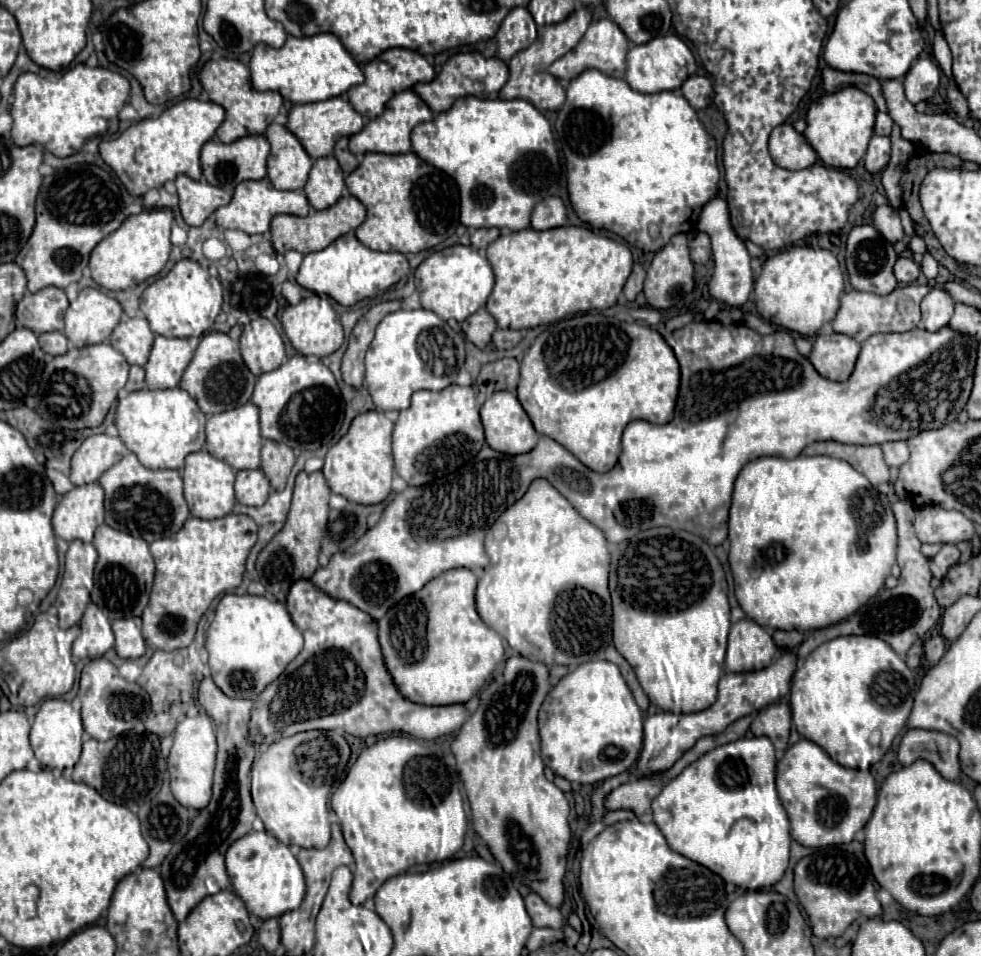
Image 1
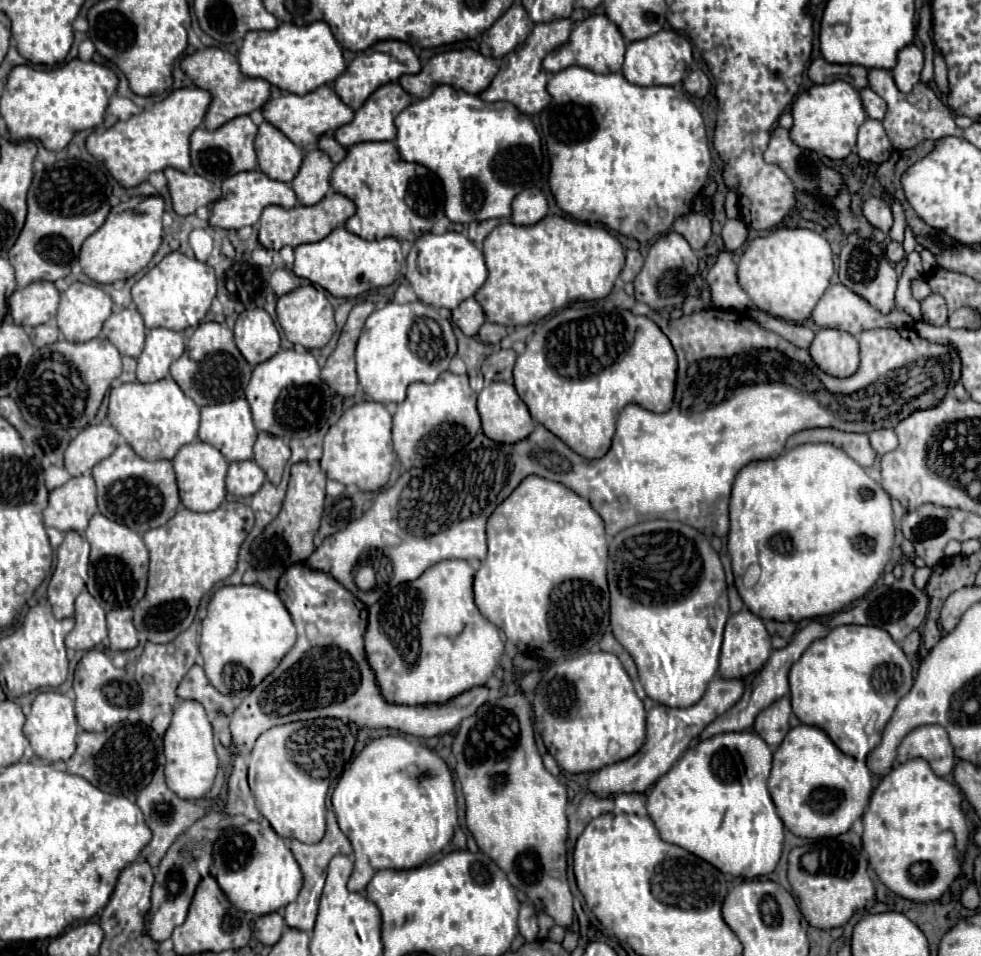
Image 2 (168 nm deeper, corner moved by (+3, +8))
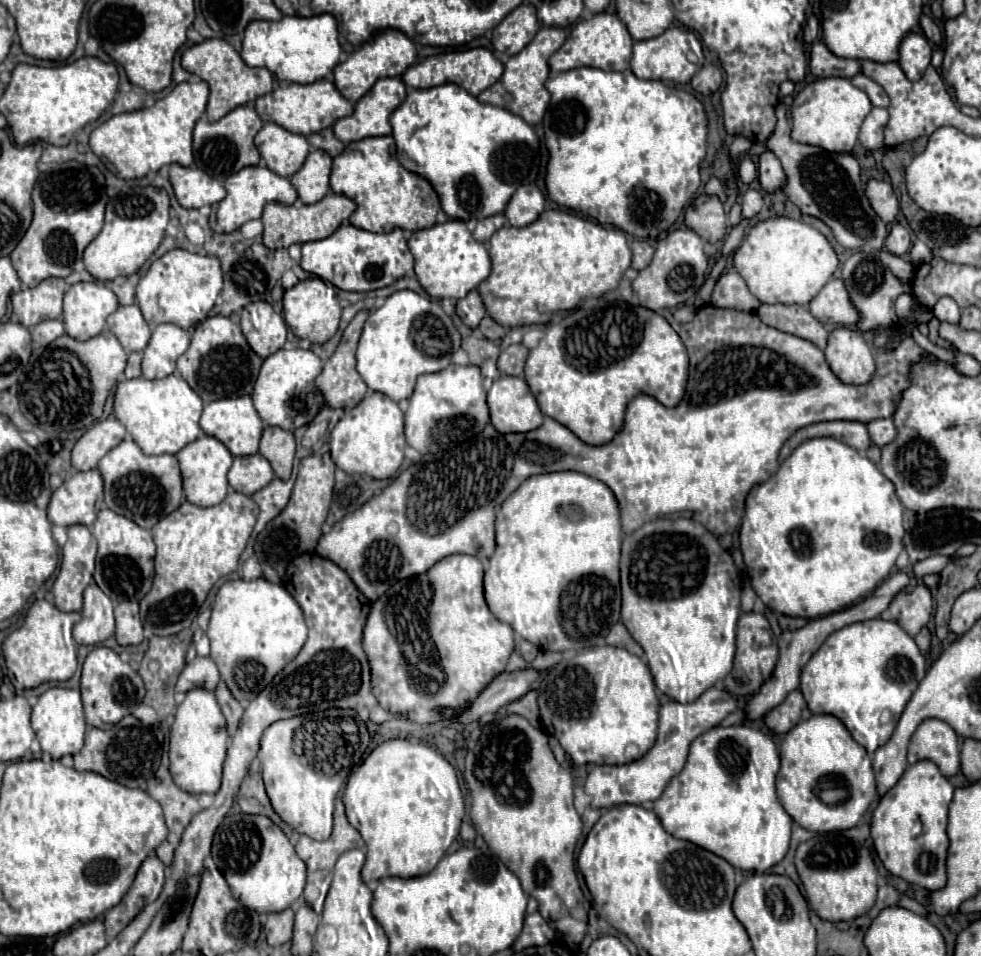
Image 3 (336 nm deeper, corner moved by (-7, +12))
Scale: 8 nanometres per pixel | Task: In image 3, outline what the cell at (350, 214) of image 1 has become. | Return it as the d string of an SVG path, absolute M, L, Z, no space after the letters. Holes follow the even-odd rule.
M328 192L320 202L316 204L276 204L270 202L264 206L264 214L262 214L262 224L264 224L264 246L270 250L278 250L278 248L288 248L290 244L304 244L310 240L324 240L328 238L340 224L342 220L348 220L348 216L356 210L356 204L342 196L342 194L334 194Z

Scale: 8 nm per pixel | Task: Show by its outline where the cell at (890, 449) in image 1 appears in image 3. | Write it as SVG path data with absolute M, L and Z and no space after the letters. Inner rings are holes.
M882 418L882 420L872 420L866 424L868 428L868 434L872 438L872 444L876 446L886 446L890 440L894 440L896 436L896 428L894 428L894 422L892 418Z

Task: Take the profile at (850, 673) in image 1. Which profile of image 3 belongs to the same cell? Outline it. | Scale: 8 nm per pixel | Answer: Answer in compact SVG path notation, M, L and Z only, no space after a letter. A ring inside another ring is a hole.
M874 618L866 622L856 622L842 630L832 632L824 640L820 650L808 660L806 668L802 670L800 690L812 714L832 714L840 718L844 726L848 728L848 732L852 734L852 738L858 744L862 744L868 750L868 754L872 754L876 748L890 739L902 710L906 708L910 696L918 688L924 674L926 674L926 660L922 652L918 650L914 638L906 630L902 630L898 624L882 620L882 618Z

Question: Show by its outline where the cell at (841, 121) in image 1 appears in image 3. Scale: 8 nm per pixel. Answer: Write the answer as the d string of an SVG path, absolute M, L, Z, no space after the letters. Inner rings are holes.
M818 78L806 84L792 102L790 122L792 140L820 146L828 152L850 152L858 140L858 128L868 116L872 104L866 92L850 84L848 78Z

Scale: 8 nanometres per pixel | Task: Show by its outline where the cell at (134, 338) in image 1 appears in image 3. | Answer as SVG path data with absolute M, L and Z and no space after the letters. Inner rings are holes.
M136 304L120 306L114 314L108 316L106 324L114 332L114 336L120 340L120 344L126 352L134 352L134 350L140 352L146 348L146 344L150 340L152 330L146 324L146 320Z

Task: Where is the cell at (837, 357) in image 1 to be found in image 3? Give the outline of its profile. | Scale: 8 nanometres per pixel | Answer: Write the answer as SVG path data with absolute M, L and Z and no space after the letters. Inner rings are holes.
M836 328L828 336L826 362L844 384L866 384L874 376L874 356L862 332Z

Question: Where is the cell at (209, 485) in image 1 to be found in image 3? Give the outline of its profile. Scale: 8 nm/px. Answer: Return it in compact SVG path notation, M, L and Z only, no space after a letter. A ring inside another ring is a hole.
M202 436L196 438L194 442L186 444L178 454L176 454L178 462L180 462L180 472L182 472L182 486L184 486L184 494L186 500L196 504L196 506L214 506L220 504L226 494L228 494L228 470L230 464L234 460L234 456L230 454L230 450L216 438L212 436Z

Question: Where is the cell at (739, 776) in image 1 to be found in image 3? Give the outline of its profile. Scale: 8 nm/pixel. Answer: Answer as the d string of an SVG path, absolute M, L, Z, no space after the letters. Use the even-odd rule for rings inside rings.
M744 724L716 726L690 744L690 754L682 772L670 780L664 794L654 802L654 812L668 834L690 840L692 844L722 856L734 868L766 872L786 856L790 844L792 818L780 806L774 788L778 766L778 750L768 734Z

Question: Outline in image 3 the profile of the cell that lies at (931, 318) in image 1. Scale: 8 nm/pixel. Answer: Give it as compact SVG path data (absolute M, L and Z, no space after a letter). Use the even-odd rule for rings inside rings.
M948 296L942 298L942 300L938 300L936 306L932 308L932 312L934 312L934 316L936 316L940 322L958 324L958 320L960 320L960 308L958 308L958 304L956 304L954 300L950 300Z

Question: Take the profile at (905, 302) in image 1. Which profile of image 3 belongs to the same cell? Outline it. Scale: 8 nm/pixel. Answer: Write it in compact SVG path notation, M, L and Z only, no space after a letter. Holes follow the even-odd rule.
M838 278L826 282L824 288L810 300L810 314L824 324L830 322L852 326L858 322L858 310L850 304L848 292Z

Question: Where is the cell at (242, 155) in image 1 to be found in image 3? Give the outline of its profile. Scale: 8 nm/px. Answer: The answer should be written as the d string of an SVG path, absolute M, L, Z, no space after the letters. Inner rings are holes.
M244 104L244 106L234 108L218 122L208 122L208 120L200 118L194 126L194 132L192 132L192 136L194 136L194 140L192 140L194 164L198 168L202 168L206 174L214 176L218 182L224 182L226 176L230 176L246 166L258 164L260 154L254 146L254 136L260 128L262 128L262 120L256 114L252 104Z

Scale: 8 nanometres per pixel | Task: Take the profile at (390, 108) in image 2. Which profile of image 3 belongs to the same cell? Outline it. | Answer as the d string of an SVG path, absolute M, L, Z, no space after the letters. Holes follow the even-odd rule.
M382 78L378 80L370 92L366 96L362 96L356 106L354 106L354 112L346 118L340 118L334 122L332 130L334 130L334 136L344 142L344 144L350 144L350 142L356 142L356 140L362 140L362 138L368 138L368 136L386 136L392 132L390 128L390 112L394 108L398 108L398 104L402 104L402 100L406 98L406 84L400 80L400 78Z

